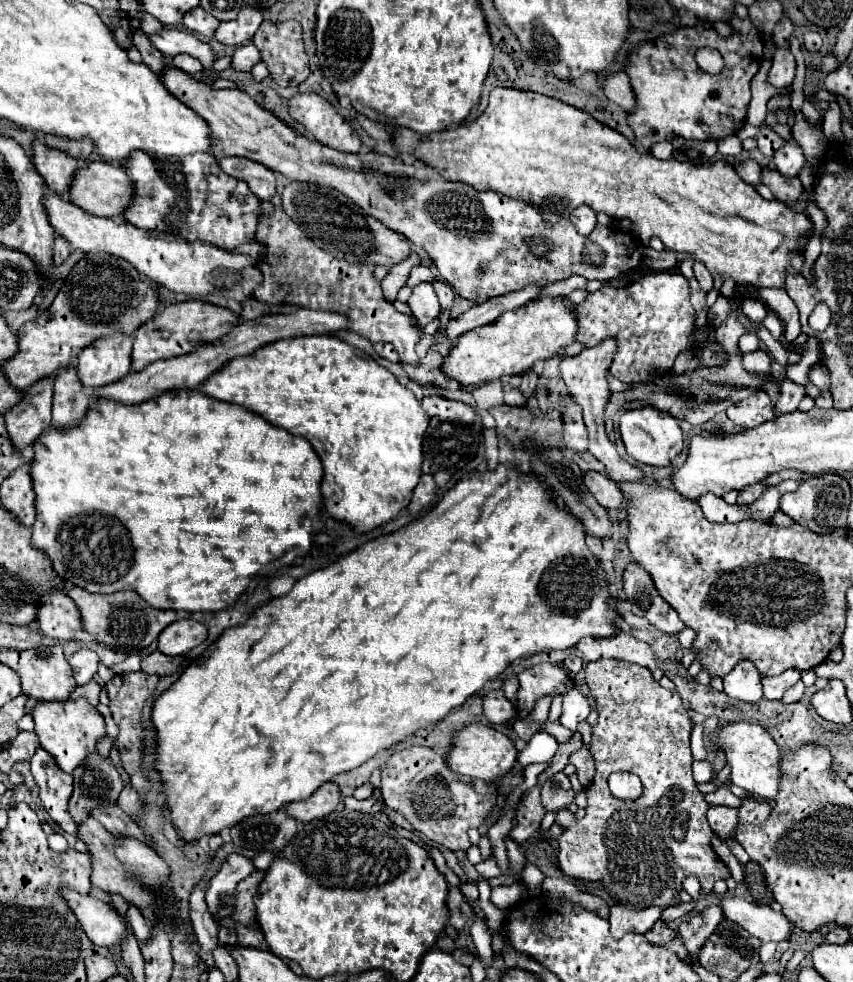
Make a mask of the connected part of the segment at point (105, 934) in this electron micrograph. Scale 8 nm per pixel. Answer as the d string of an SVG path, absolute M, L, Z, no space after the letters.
M61 886L59 892L95 946L113 946L125 940L125 924L111 904L89 894L83 896L67 886Z

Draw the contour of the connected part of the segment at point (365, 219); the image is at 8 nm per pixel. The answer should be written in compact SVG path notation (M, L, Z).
M291 182L281 194L281 204L285 214L305 232L311 242L337 258L349 260L351 264L393 266L409 256L409 244L403 236L365 214L355 202L333 188Z

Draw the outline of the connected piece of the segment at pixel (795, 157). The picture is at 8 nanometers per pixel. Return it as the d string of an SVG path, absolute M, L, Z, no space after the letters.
M789 138L789 140L775 152L773 162L775 162L777 170L779 170L783 176L791 178L791 176L797 176L799 170L803 168L805 156L803 156L801 146L799 146L793 138Z

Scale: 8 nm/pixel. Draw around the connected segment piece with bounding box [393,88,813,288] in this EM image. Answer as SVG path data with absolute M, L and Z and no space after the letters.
M493 88L489 106L469 126L429 136L399 128L393 136L393 144L401 152L413 154L425 164L431 164L447 180L467 182L477 190L495 188L505 196L521 198L527 204L537 206L549 222L569 218L569 214L581 204L591 206L595 212L607 212L611 218L629 218L633 222L631 230L643 244L649 244L651 236L659 236L667 250L691 254L705 262L711 274L717 272L721 276L733 276L737 284L753 288L783 288L787 266L799 272L803 268L803 254L797 250L797 242L799 234L813 228L813 222L805 214L793 212L779 200L761 198L755 188L745 184L725 160L705 162L699 166L679 162L675 158L657 160L651 152L639 152L623 134L557 98L515 88Z

